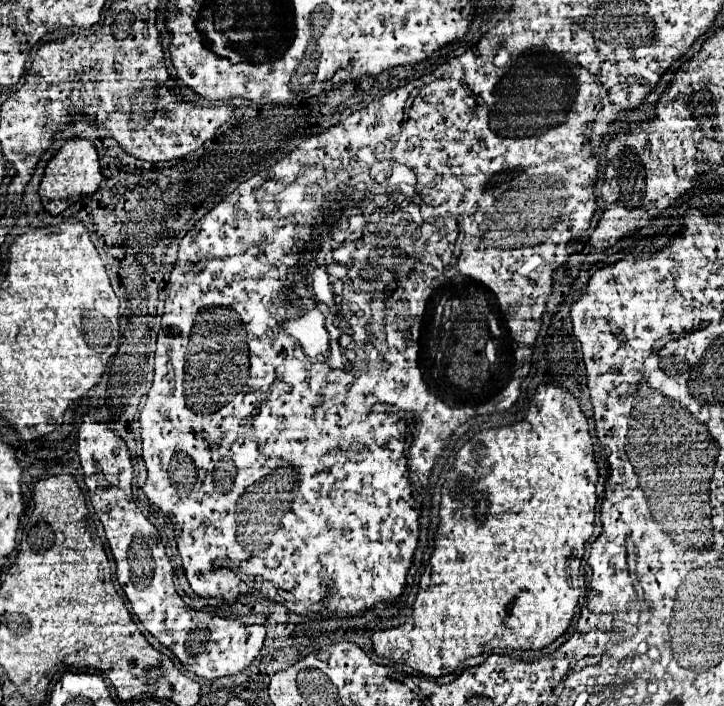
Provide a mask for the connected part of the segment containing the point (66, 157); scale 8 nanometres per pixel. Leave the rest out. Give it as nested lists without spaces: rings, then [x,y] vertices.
[[[70,139],[64,143],[64,147],[54,155],[54,159],[46,167],[46,173],[40,183],[42,205],[50,215],[60,215],[72,203],[80,201],[86,195],[96,193],[100,181],[102,175],[100,175],[100,165],[94,145],[88,139]]]

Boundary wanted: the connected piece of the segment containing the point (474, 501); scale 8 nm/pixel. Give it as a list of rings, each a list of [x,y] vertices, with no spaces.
[[[542,385],[538,387],[536,395],[530,401],[530,409],[524,421],[510,425],[510,427],[498,427],[498,429],[488,429],[478,435],[474,435],[460,451],[454,461],[454,467],[446,473],[446,483],[442,489],[442,505],[440,505],[440,529],[436,537],[436,547],[430,559],[430,579],[422,579],[420,591],[412,609],[412,617],[406,619],[402,627],[388,629],[388,631],[376,631],[372,635],[374,651],[380,657],[390,659],[392,663],[404,663],[412,667],[420,675],[430,675],[430,677],[442,677],[450,675],[458,669],[458,665],[470,657],[490,653],[494,649],[544,649],[550,643],[554,643],[564,631],[568,629],[570,621],[576,615],[576,605],[578,605],[578,573],[580,573],[580,561],[584,555],[586,541],[594,533],[594,509],[596,509],[596,483],[598,483],[598,465],[594,461],[594,445],[592,437],[588,433],[588,423],[584,413],[580,411],[578,399],[572,397],[566,389],[552,387],[552,385]]]

